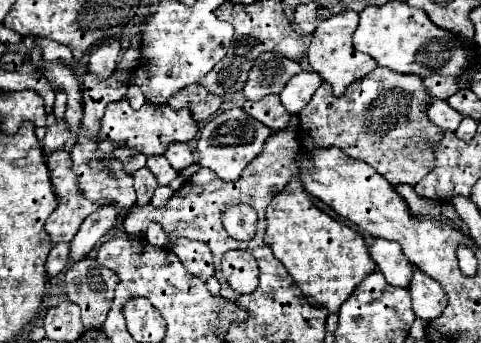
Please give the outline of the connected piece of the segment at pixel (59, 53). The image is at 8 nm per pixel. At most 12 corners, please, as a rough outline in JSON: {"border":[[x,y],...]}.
{"border":[[36,38],[44,60],[66,60],[76,68],[72,52],[66,46]]}

